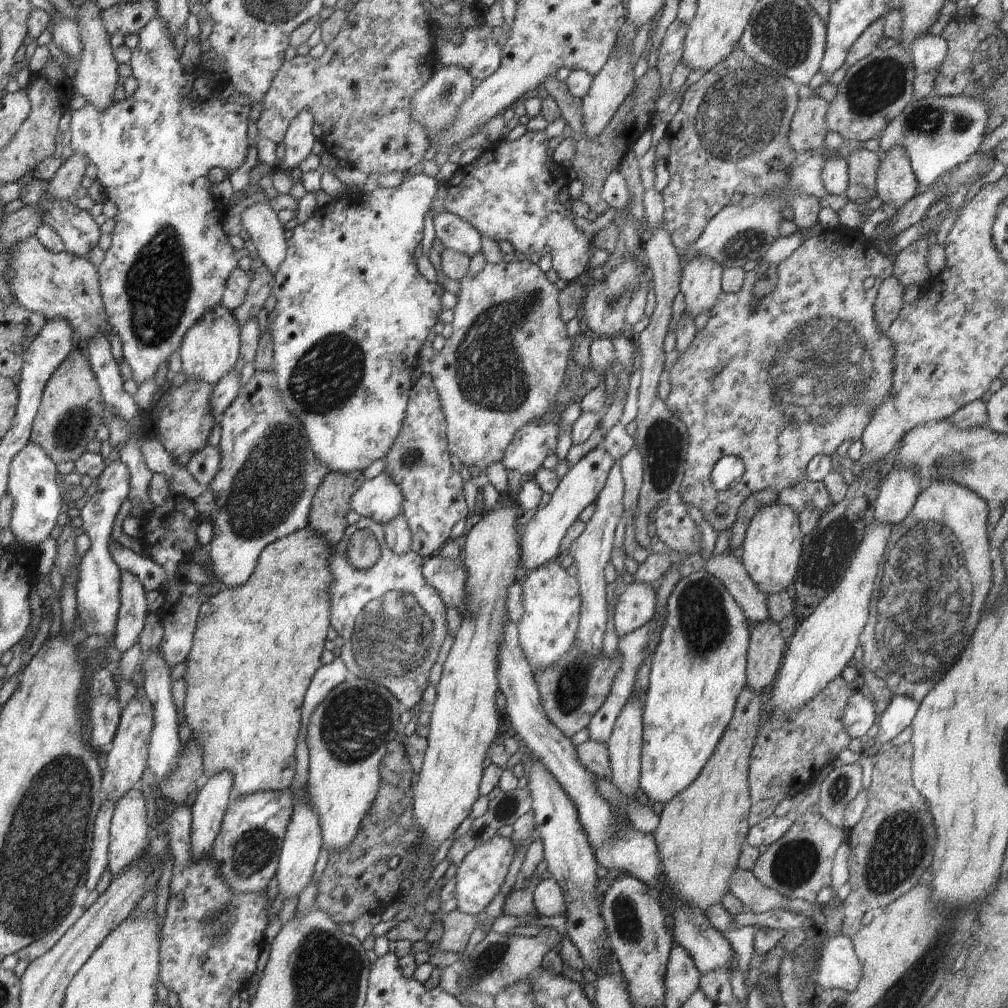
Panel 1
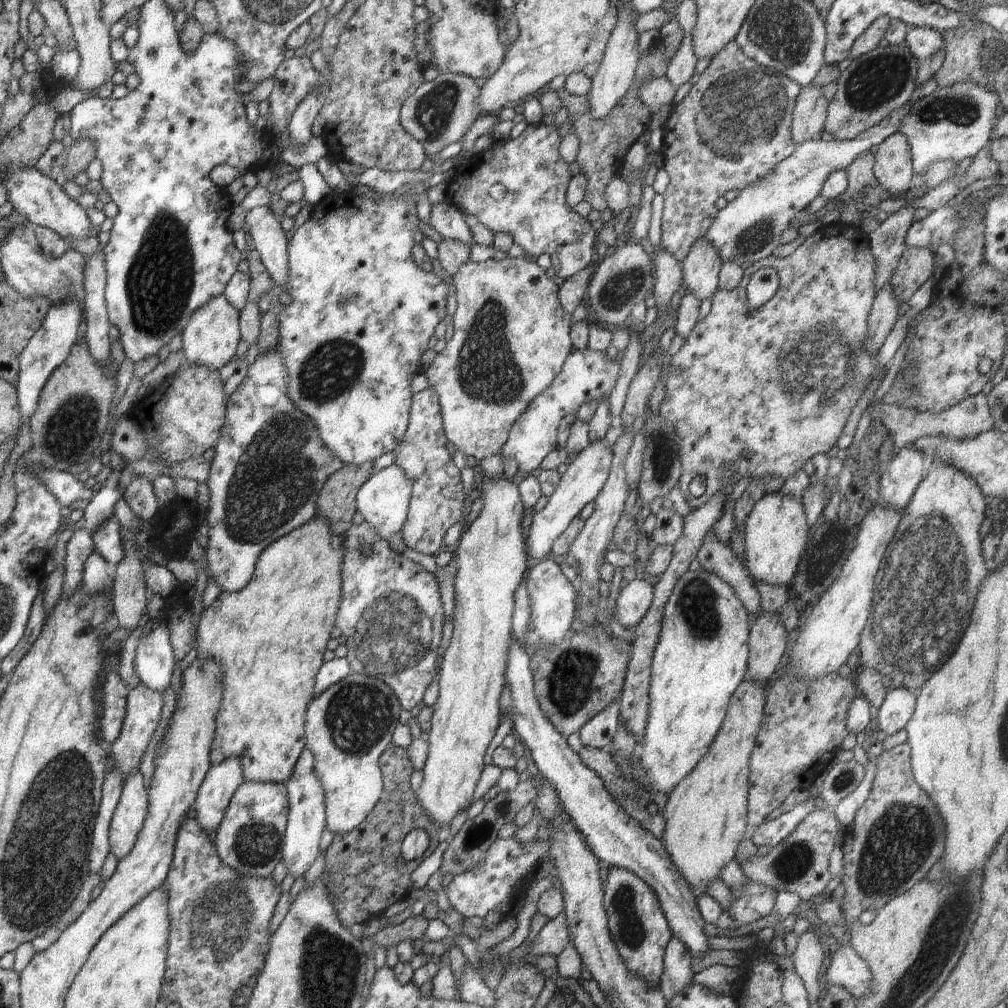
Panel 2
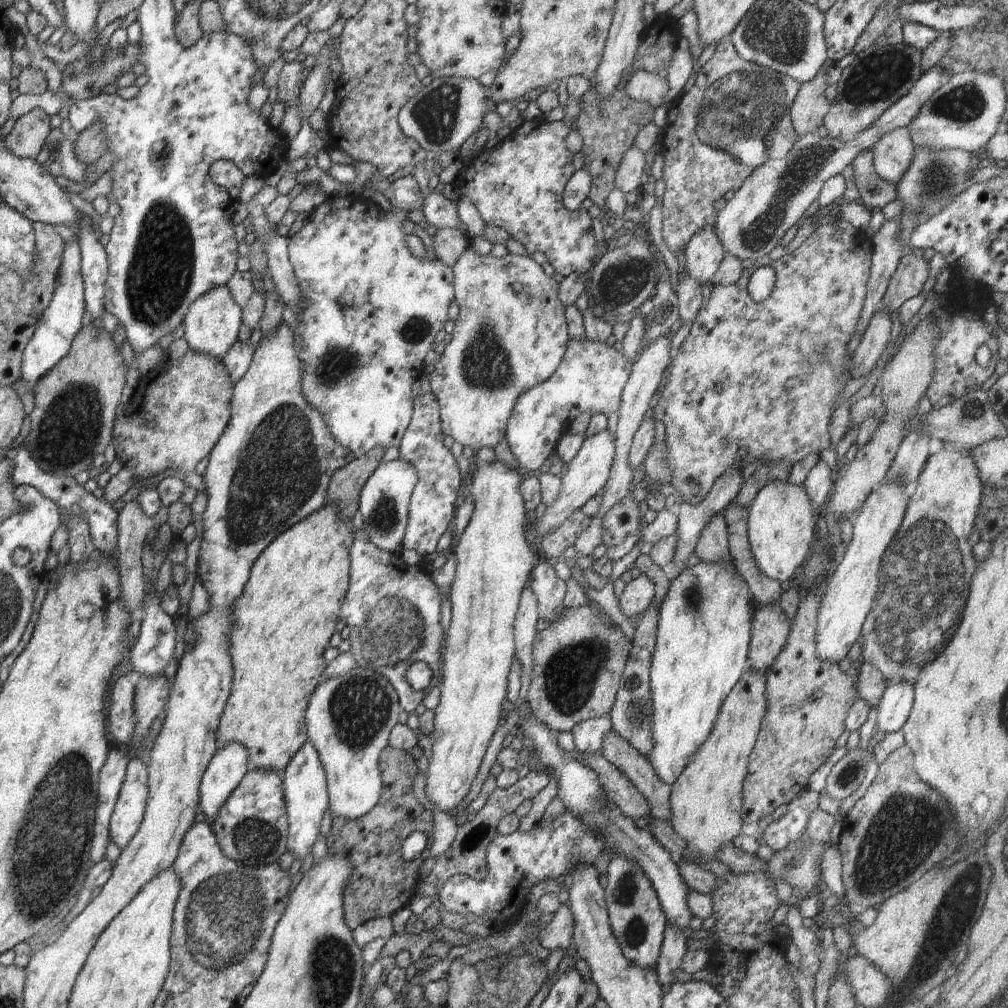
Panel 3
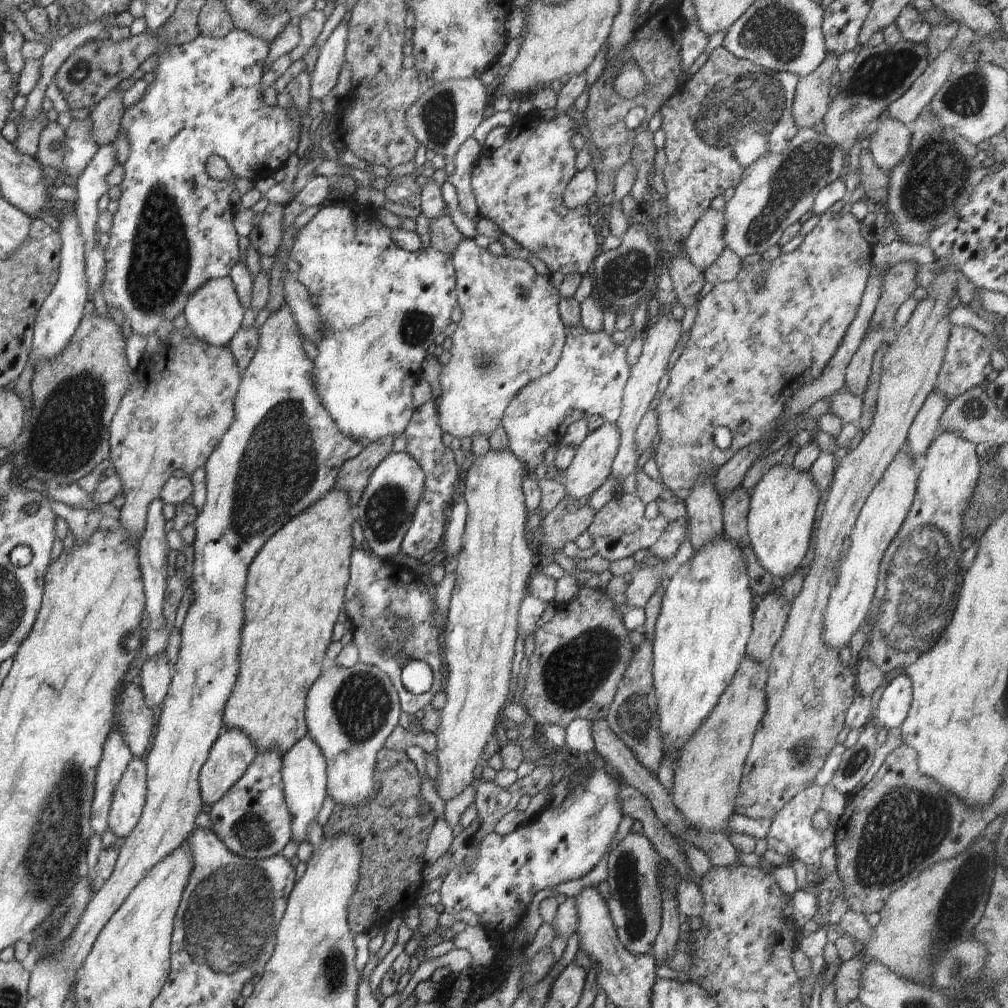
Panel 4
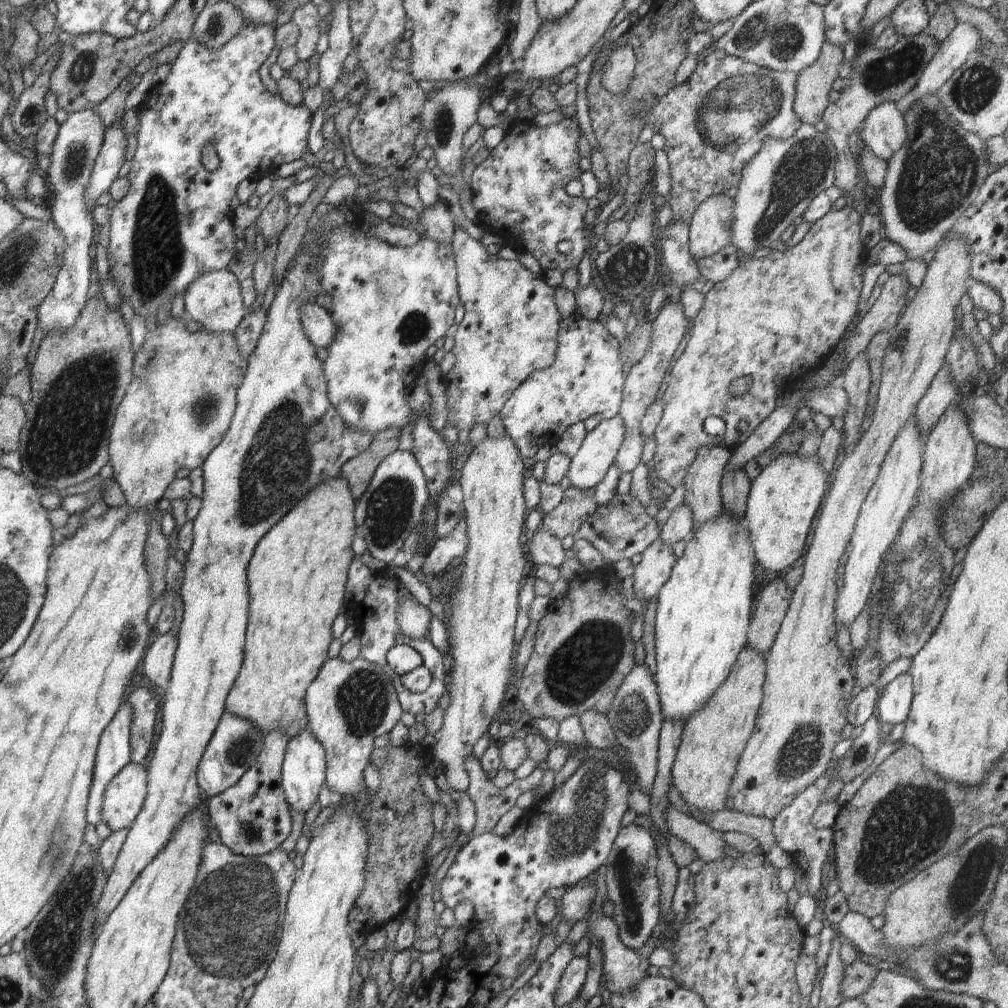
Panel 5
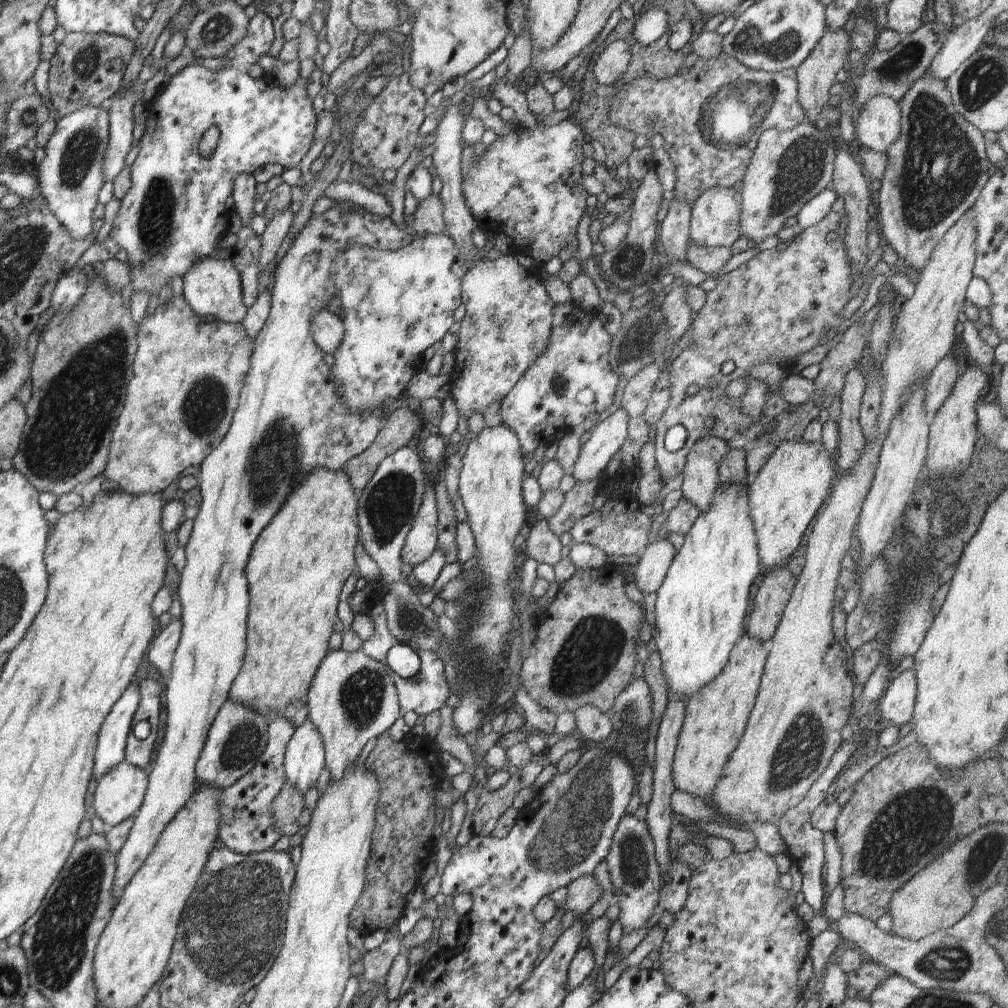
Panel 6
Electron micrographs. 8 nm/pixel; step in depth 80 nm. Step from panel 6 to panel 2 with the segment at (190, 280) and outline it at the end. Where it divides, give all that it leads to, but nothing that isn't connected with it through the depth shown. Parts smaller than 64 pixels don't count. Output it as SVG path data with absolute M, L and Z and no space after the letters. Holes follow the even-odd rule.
M224 293L212 297L201 304L188 319L182 332L184 360L220 370L231 358L236 357L236 348L241 339L239 329L239 310L234 308Z

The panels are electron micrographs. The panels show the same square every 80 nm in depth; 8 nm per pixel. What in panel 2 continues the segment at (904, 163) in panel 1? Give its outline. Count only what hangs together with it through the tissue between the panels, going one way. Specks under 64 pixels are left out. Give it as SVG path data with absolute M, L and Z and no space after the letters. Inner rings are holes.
M894 133L884 142L878 145L878 151L875 153L875 163L873 166L875 177L883 186L885 191L892 193L892 198L902 198L904 193L914 186L915 172L913 169L913 158L910 145L907 141L907 135L902 133Z

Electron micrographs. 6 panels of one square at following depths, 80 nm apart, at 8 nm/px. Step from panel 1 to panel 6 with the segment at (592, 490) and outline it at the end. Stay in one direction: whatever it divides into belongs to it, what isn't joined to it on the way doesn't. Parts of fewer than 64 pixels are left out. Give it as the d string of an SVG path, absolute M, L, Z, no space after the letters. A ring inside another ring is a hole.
M622 407L602 417L574 463L572 475L576 481L588 482L602 475L612 456L627 441L628 421Z

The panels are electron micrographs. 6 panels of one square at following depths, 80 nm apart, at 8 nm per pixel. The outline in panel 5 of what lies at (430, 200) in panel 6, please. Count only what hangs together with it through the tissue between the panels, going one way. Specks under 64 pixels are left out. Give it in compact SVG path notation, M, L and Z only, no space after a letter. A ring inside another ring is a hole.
M441 199L431 207L425 207L421 212L419 222L424 229L424 232L420 234L424 239L451 244L455 222L445 200Z

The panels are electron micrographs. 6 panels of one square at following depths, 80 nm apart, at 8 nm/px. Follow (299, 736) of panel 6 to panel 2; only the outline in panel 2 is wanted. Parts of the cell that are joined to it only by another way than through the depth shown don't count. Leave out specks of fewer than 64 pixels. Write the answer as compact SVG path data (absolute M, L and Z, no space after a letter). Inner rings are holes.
M308 747L300 753L294 768L291 777L285 782L289 800L289 813L287 814L287 827L283 840L282 859L284 859L287 872L293 874L296 879L312 866L320 851L320 837L327 826L327 818L324 789L315 771L314 755Z

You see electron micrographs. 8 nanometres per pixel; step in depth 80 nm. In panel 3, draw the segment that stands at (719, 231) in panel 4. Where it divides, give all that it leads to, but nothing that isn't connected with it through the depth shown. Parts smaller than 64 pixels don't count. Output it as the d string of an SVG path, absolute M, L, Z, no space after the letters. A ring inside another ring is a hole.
M715 226L702 227L685 246L686 272L702 286L712 283L725 253Z

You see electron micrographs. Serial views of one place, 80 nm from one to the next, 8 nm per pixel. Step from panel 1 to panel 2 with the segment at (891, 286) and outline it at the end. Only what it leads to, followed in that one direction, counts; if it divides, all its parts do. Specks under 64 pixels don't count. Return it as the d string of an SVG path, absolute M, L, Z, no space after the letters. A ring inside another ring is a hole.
M889 284L876 294L867 318L867 333L863 344L863 348L871 357L878 355L886 336L899 319L899 306L900 303L894 298Z

